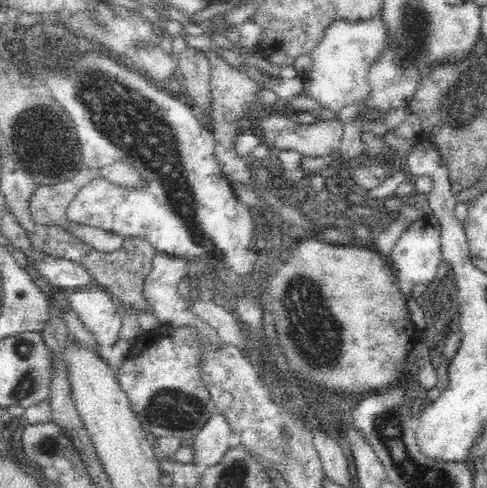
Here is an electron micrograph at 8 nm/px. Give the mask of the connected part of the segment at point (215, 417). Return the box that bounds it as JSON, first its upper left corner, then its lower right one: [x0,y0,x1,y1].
[194,412,232,470]

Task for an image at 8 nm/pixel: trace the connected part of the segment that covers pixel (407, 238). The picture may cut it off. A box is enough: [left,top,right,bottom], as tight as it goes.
[389,214,442,331]

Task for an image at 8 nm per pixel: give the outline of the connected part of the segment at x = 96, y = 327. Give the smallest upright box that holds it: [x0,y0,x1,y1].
[61,287,122,350]

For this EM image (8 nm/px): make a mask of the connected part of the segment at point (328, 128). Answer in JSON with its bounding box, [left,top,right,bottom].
[256,111,343,162]

